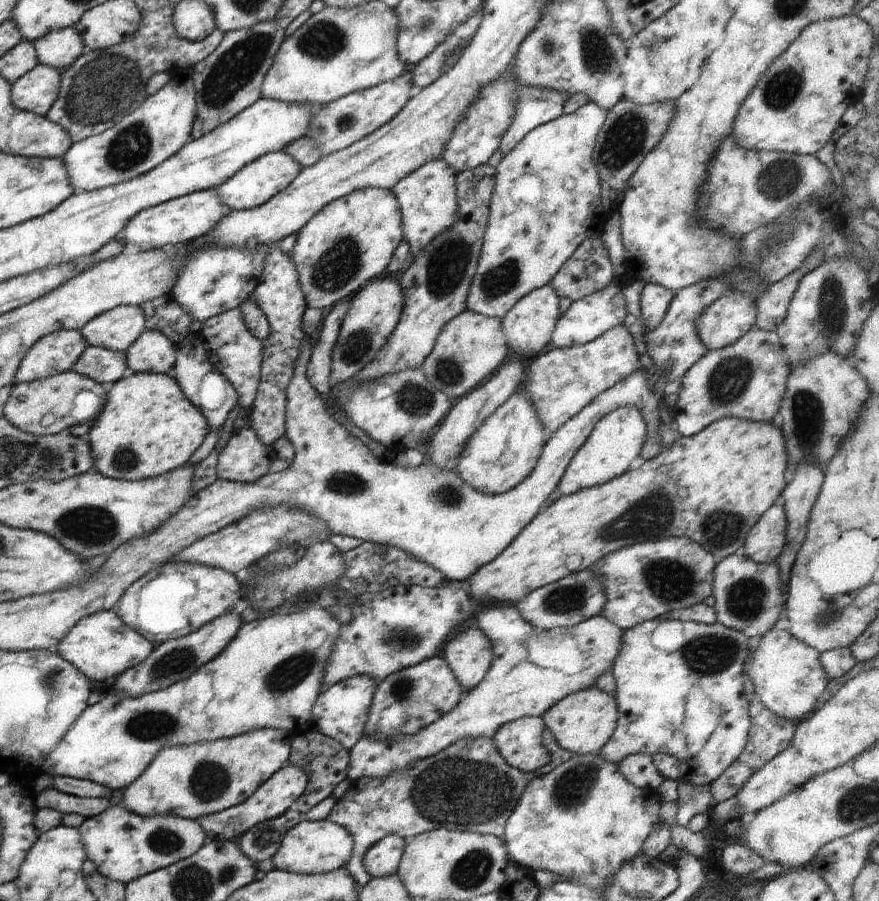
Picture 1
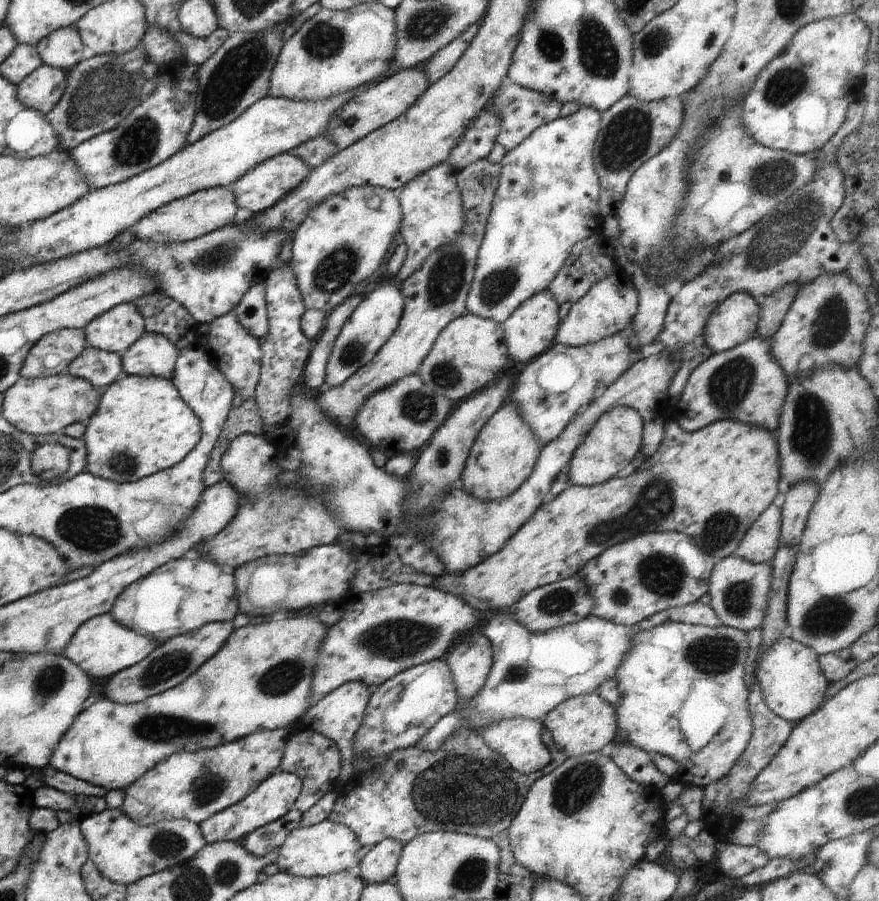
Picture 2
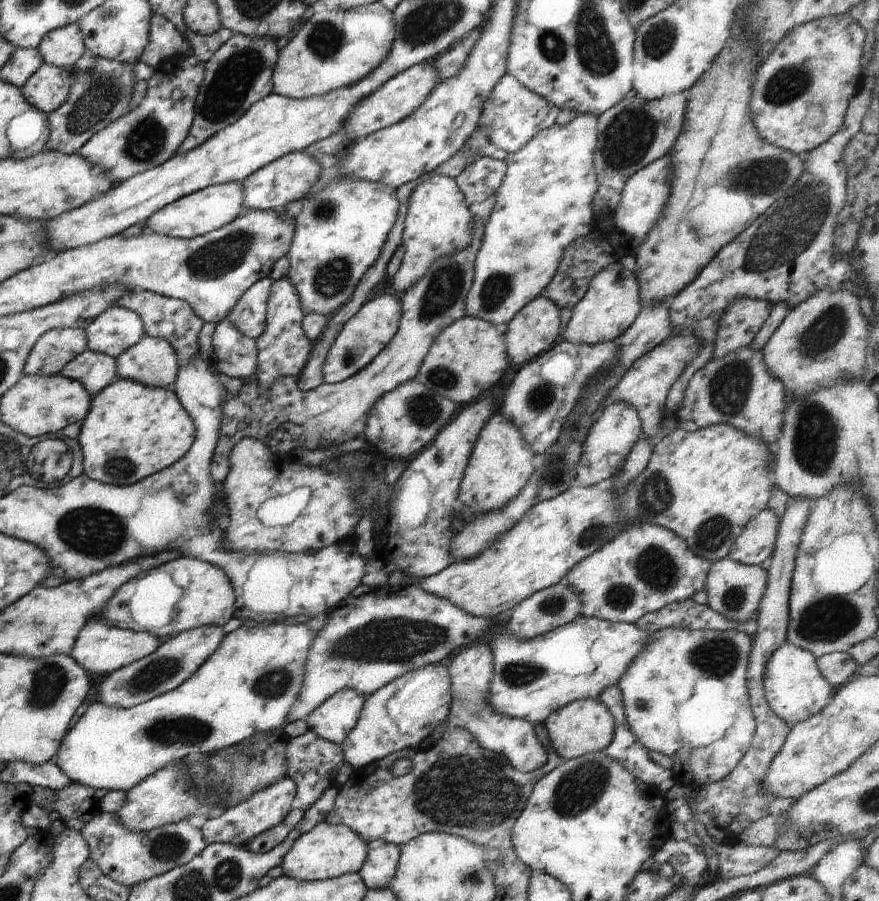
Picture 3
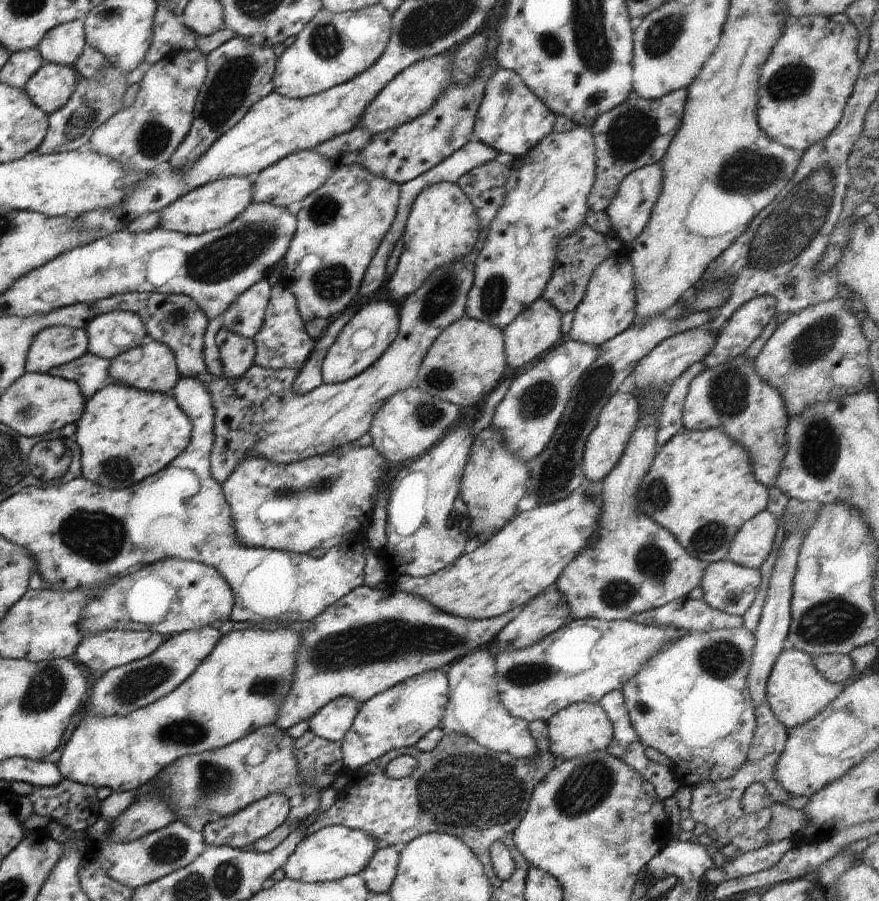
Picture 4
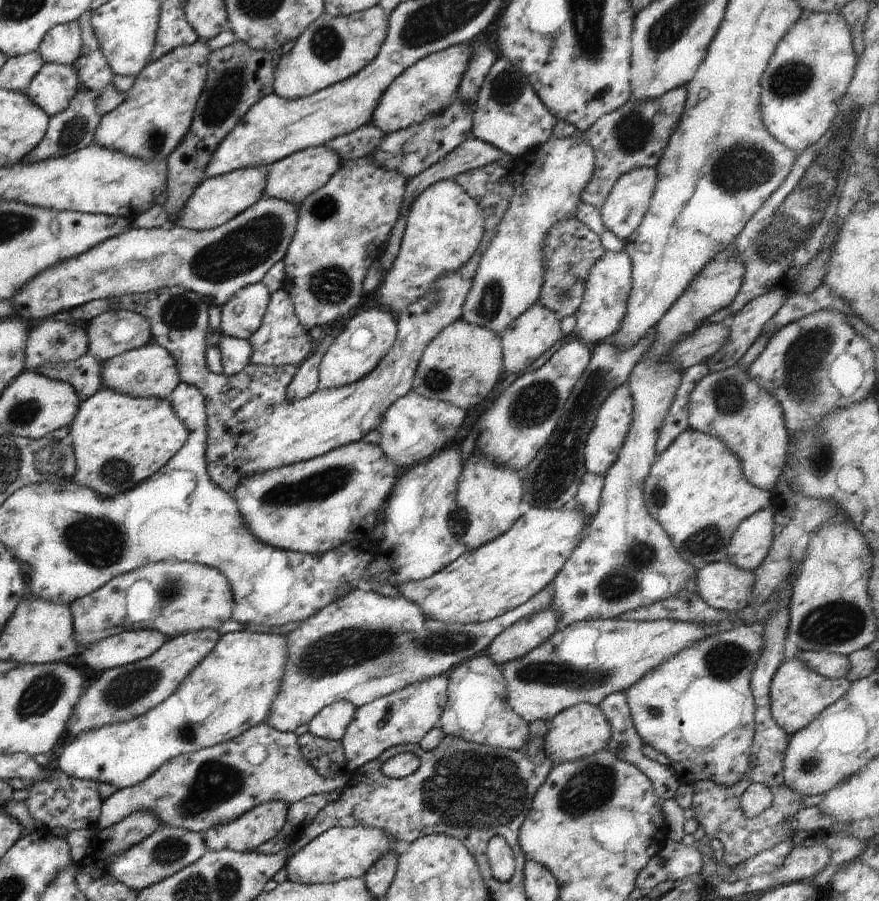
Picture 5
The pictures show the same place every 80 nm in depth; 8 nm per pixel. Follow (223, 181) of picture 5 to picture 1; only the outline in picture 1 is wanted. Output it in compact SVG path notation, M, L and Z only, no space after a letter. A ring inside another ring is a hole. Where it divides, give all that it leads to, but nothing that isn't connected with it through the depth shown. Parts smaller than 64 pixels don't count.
M214 189L194 191L139 212L115 237L125 245L138 245L141 251L186 245L207 235L230 211Z

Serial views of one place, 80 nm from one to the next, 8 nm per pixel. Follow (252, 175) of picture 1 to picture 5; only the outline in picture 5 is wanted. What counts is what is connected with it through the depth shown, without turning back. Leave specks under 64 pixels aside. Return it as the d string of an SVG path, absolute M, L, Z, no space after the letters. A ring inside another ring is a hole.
M319 146L295 152L268 168L265 198L274 197L295 205L304 202L308 196L320 190L341 169L344 164L341 156L331 148Z

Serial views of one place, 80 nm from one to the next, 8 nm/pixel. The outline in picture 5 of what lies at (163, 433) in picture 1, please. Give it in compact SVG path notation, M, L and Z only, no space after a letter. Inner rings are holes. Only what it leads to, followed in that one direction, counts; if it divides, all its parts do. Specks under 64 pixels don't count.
M102 387L79 404L78 412L72 419L66 441L75 458L76 470L71 479L107 497L122 494L156 474L185 445L188 435L188 429L174 414L167 399L136 398Z

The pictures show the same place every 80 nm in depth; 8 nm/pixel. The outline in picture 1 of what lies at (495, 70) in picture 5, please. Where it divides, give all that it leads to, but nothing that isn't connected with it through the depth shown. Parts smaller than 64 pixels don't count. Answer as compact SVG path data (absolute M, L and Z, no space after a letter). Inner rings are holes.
M520 87L515 92L515 113L510 126L507 126L506 132L502 135L499 149L502 154L512 152L516 145L537 126L546 124L555 118L563 115L563 106L570 93L561 93L550 89L541 89L534 87Z

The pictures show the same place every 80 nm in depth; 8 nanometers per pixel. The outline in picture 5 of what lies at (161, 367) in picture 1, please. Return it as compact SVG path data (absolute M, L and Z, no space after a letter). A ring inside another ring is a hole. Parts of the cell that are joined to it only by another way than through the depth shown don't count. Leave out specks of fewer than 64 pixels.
M154 340L140 348L130 348L114 358L101 363L99 372L104 388L120 394L145 399L166 399L181 383L176 361L170 353Z

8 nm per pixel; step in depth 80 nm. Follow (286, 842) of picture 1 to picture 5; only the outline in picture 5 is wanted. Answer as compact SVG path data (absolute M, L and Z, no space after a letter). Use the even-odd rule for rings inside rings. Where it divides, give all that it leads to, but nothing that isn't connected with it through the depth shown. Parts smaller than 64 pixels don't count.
M358 825L355 827L332 827L314 840L306 843L294 856L291 856L286 862L287 880L307 885L316 883L335 883L344 879L363 877L370 867L381 859L386 853L398 854L396 848L396 839L389 837L383 830L374 827L365 827Z

